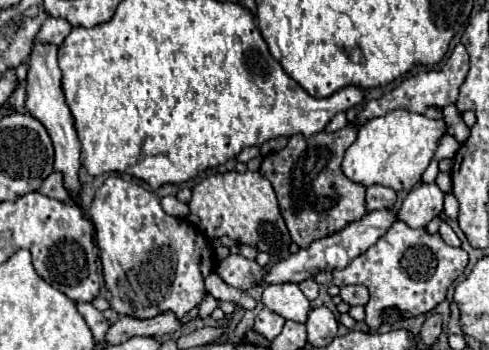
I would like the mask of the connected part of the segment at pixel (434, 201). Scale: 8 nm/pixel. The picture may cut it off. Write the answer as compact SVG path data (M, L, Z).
M419 184L413 188L399 210L399 220L411 228L427 226L443 212L443 192L437 184Z

